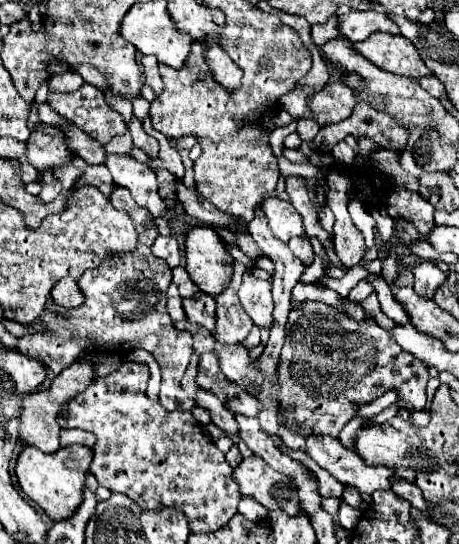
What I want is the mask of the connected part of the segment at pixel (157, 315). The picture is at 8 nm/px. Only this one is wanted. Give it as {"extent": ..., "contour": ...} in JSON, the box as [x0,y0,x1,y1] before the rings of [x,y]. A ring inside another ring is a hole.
{"extent":[19,186,195,410],"contour":[[[121,186],[113,190],[111,204],[117,210],[125,210],[139,234],[137,248],[133,252],[121,254],[117,260],[103,260],[97,268],[87,270],[83,278],[79,280],[79,288],[85,296],[85,302],[79,308],[65,310],[53,304],[53,308],[43,312],[43,322],[47,326],[55,326],[53,332],[35,334],[35,342],[41,340],[45,346],[45,352],[33,352],[33,334],[27,334],[19,338],[19,352],[27,354],[29,358],[35,358],[43,362],[53,374],[59,374],[65,366],[75,362],[77,354],[85,352],[123,352],[123,346],[129,344],[129,348],[143,348],[155,356],[161,368],[161,394],[159,404],[167,410],[191,410],[195,402],[183,392],[181,378],[189,366],[191,358],[191,344],[193,338],[189,332],[175,330],[167,308],[165,308],[165,296],[159,292],[167,292],[171,284],[171,268],[165,262],[159,262],[151,254],[151,244],[157,238],[155,222],[151,212],[143,210],[141,206],[135,206],[135,200],[127,190]],[[59,340],[63,346],[69,348],[69,356],[61,356]],[[57,344],[57,346],[55,346]],[[49,350],[53,356],[49,356]]]}

